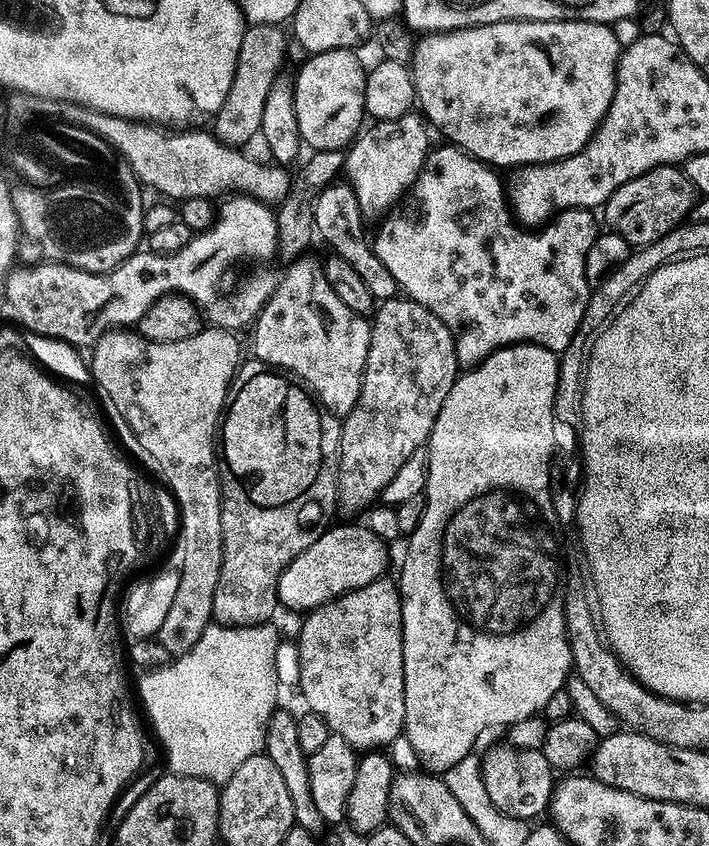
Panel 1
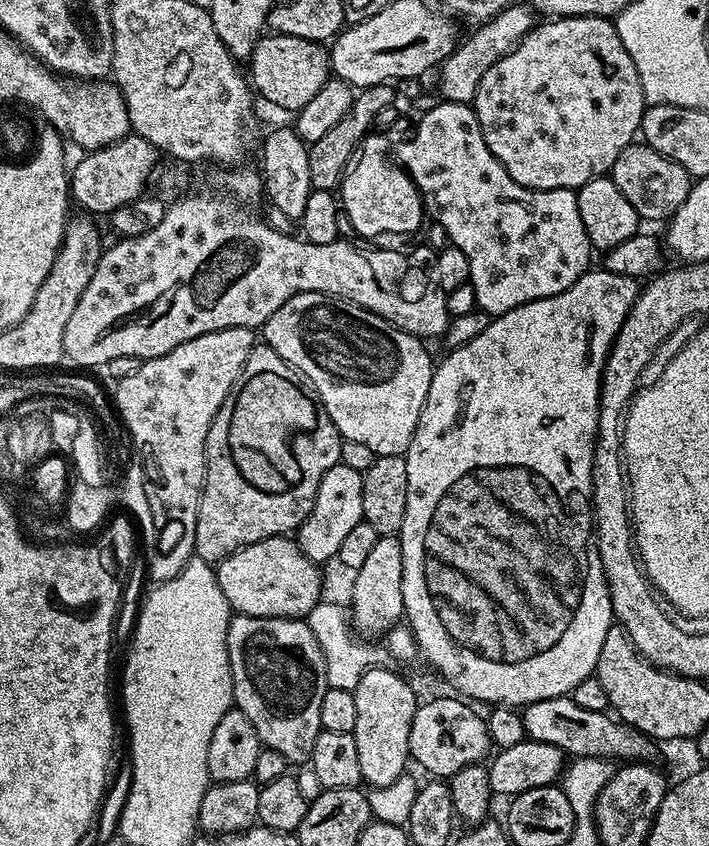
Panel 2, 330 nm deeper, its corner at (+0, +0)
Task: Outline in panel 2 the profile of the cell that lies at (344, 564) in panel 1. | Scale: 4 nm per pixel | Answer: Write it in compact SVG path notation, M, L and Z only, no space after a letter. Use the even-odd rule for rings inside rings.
M287 535L271 536L265 540L259 540L253 544L247 544L245 548L238 549L231 556L219 561L215 565L218 586L222 594L226 594L228 605L233 613L241 616L284 616L307 617L308 612L321 599L321 565L314 563L300 550L300 545L295 539Z

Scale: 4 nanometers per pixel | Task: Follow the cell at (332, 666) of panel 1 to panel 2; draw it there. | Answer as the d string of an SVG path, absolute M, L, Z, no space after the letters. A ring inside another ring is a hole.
M382 536L378 542L374 542L374 551L366 557L366 562L362 562L362 566L357 569L350 620L361 637L380 638L404 619L402 546L396 536Z

